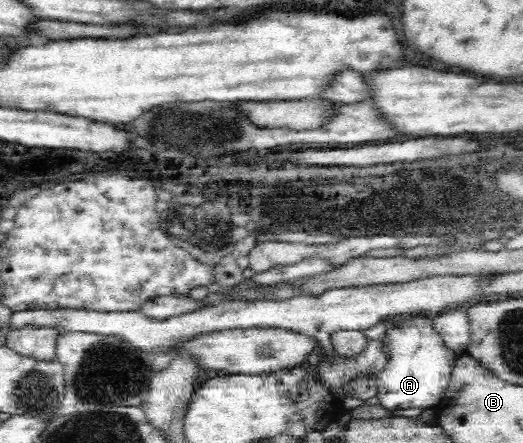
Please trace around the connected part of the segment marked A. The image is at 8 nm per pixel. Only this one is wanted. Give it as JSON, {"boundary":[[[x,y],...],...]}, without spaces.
{"boundary":[[[421,314],[413,316],[409,324],[401,321],[402,319],[396,319],[387,322],[387,330],[381,338],[387,343],[389,363],[379,377],[375,377],[379,405],[391,411],[409,408],[437,409],[447,392],[451,372],[458,357],[445,348],[443,339],[434,329],[431,317]]]}

